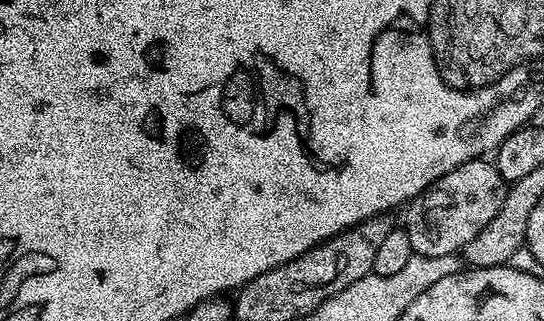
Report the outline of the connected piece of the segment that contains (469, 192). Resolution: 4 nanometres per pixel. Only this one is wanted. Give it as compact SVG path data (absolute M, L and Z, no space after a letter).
M482 157L472 159L439 177L429 188L422 193L410 199L404 208L405 223L403 230L407 237L411 237L411 249L415 255L426 255L427 257L443 257L444 255L455 255L464 252L467 241L479 233L499 213L499 205L503 205L507 184L504 177L498 173L496 166L492 162L488 163L488 158Z

